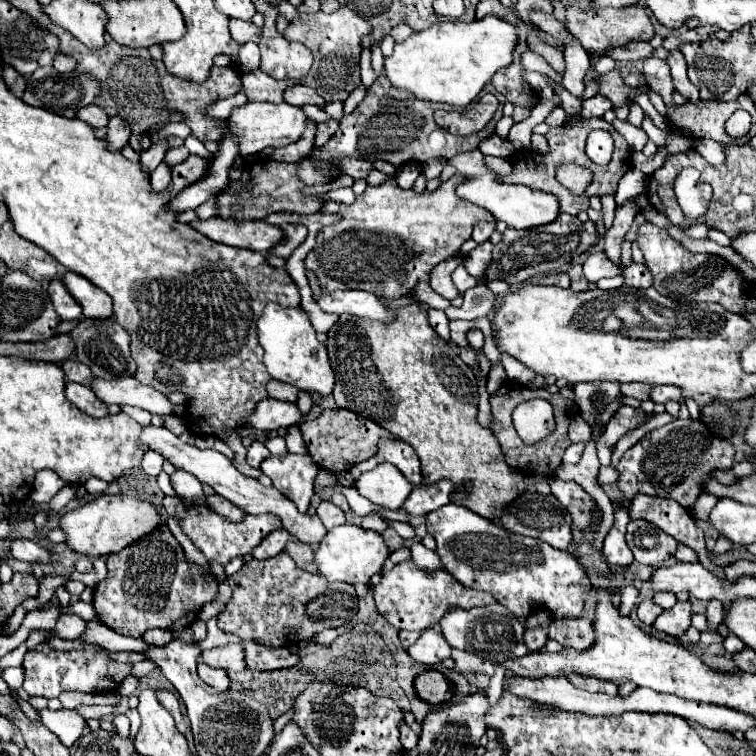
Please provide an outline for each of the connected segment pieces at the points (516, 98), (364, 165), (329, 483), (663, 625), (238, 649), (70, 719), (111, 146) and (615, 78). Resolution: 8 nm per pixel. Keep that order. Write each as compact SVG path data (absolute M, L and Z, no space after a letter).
M513 55L511 65L503 67L503 71L497 71L491 80L495 89L499 93L503 93L507 97L507 101L511 101L515 105L515 111L513 111L513 121L515 123L527 119L531 109L537 105L535 91L531 89L529 83L525 83L521 79L521 69L523 67L519 63L519 55Z
M343 159L341 165L343 165L343 173L351 175L353 179L367 179L369 171L373 169L373 163L359 161L359 159Z
M319 471L319 475L315 477L315 491L323 491L335 485L337 485L337 475L331 471Z
M677 601L671 609L663 611L653 623L657 631L663 631L671 637L683 635L689 629L689 625L691 625L691 603L689 601Z
M223 645L215 647L211 651L205 651L201 655L201 661L211 665L211 667L221 667L227 671L245 671L245 655L243 655L243 645Z
M43 709L39 713L41 713L43 725L47 729L51 729L65 747L71 747L81 737L83 727L85 727L85 719L77 711L67 711L67 709L49 711L49 709Z
M111 117L109 125L107 125L107 135L105 135L107 149L111 153L121 151L123 145L129 141L129 137L131 137L131 129L119 117Z
M591 53L591 67L583 79L585 85L597 81L599 83L599 95L607 97L613 103L613 107L631 107L633 99L635 99L635 89L625 85L623 77L621 77L621 69L615 67L609 73L597 73L593 69L593 65L597 61L599 61L599 53Z

